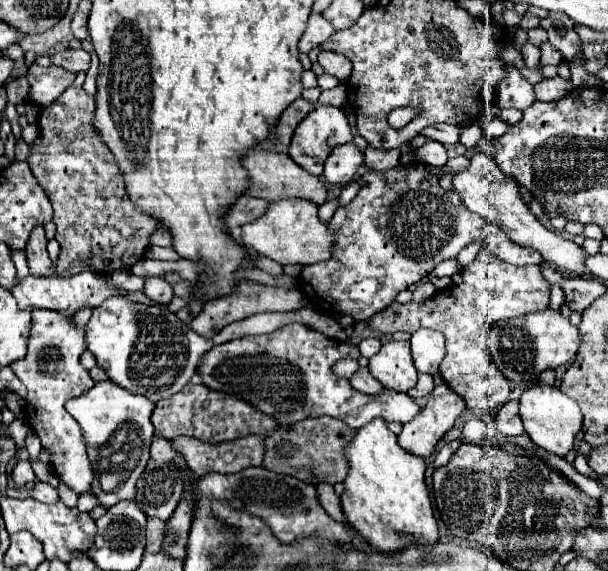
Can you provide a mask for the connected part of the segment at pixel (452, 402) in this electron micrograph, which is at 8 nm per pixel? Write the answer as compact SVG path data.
M441 383L427 395L421 415L403 425L399 445L413 455L429 457L437 441L453 427L455 419L465 411L465 401L449 385Z

